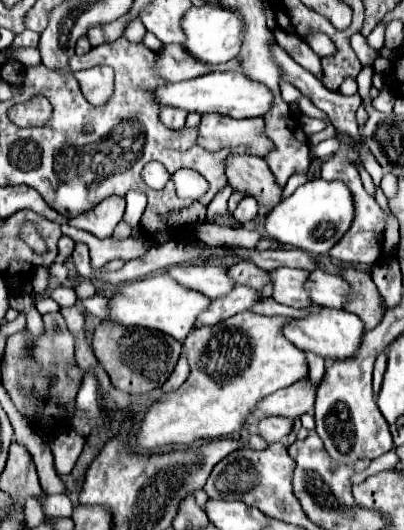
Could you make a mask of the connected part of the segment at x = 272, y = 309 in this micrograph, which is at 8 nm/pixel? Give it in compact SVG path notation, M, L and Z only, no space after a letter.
M272 297L266 298L265 301L257 303L251 309L254 313L273 316L283 315L291 318L303 318L308 315L307 309L295 309L277 303Z

